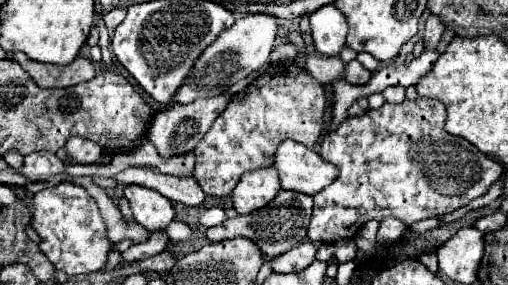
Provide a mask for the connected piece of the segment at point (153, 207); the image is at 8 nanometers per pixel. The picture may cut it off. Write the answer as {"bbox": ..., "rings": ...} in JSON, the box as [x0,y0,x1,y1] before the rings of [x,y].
{"bbox":[124,185,174,233],"rings":[[[128,185],[124,189],[124,197],[130,201],[134,221],[150,233],[164,231],[174,219],[172,203],[152,189],[144,189],[140,185]]]}

